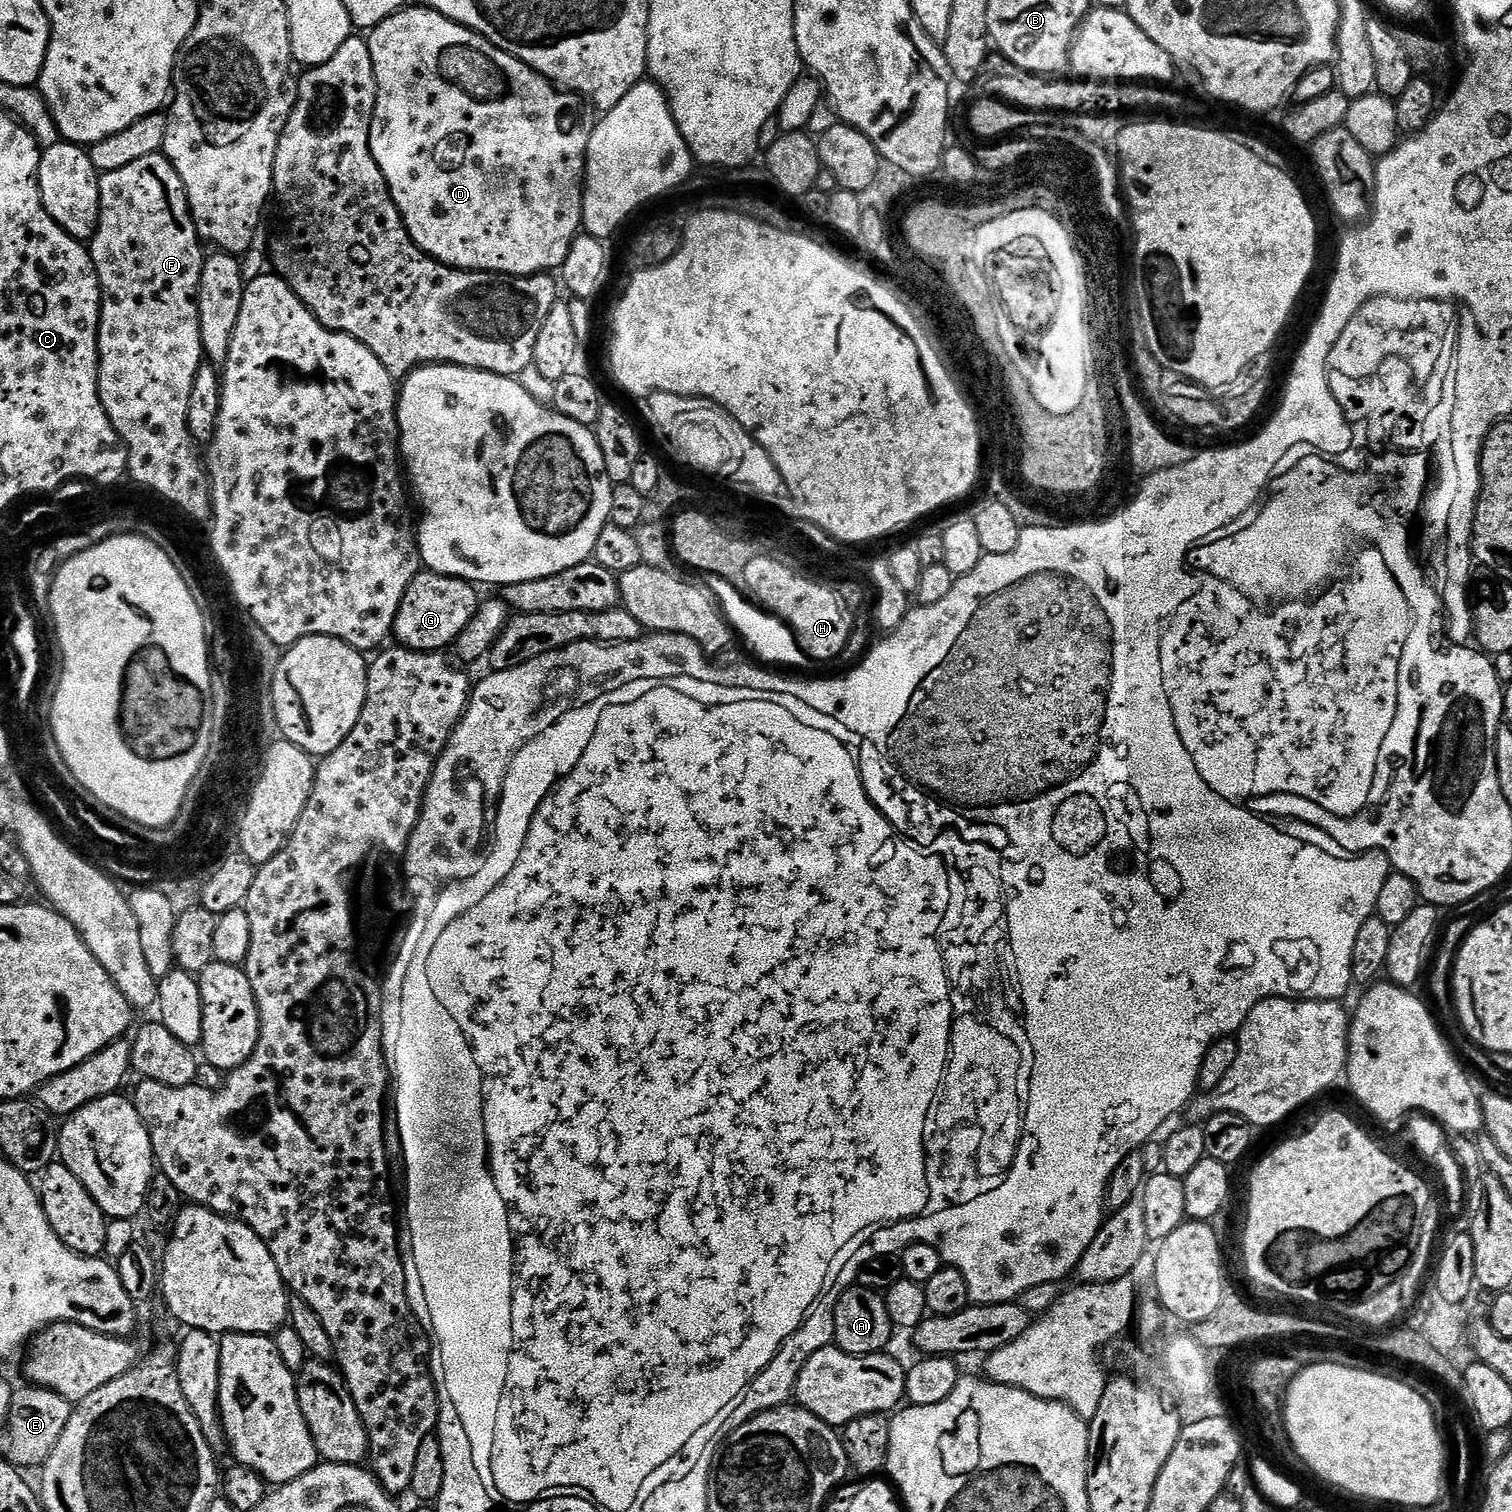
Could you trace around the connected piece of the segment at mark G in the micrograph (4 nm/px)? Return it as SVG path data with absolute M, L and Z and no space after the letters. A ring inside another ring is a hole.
M427 570L417 572L402 598L402 606L396 615L394 636L400 639L397 641L403 647L425 654L439 653L447 644L448 647L455 645L462 630L466 630L466 622L474 618L482 603L482 596L475 591L479 592L469 581L460 580L457 576Z

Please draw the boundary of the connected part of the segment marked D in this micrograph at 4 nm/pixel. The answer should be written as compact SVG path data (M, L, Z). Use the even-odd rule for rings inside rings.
M405 6L386 18L366 36L370 58L374 62L376 79L376 109L370 126L370 150L378 170L388 183L390 194L404 219L412 242L425 254L449 264L452 268L464 268L468 272L498 272L501 276L535 276L552 274L563 269L566 254L577 236L581 235L584 222L584 189L586 177L584 165L588 162L588 143L593 125L588 124L585 101L575 92L561 90L526 62L506 54L474 30L446 18L429 8Z

